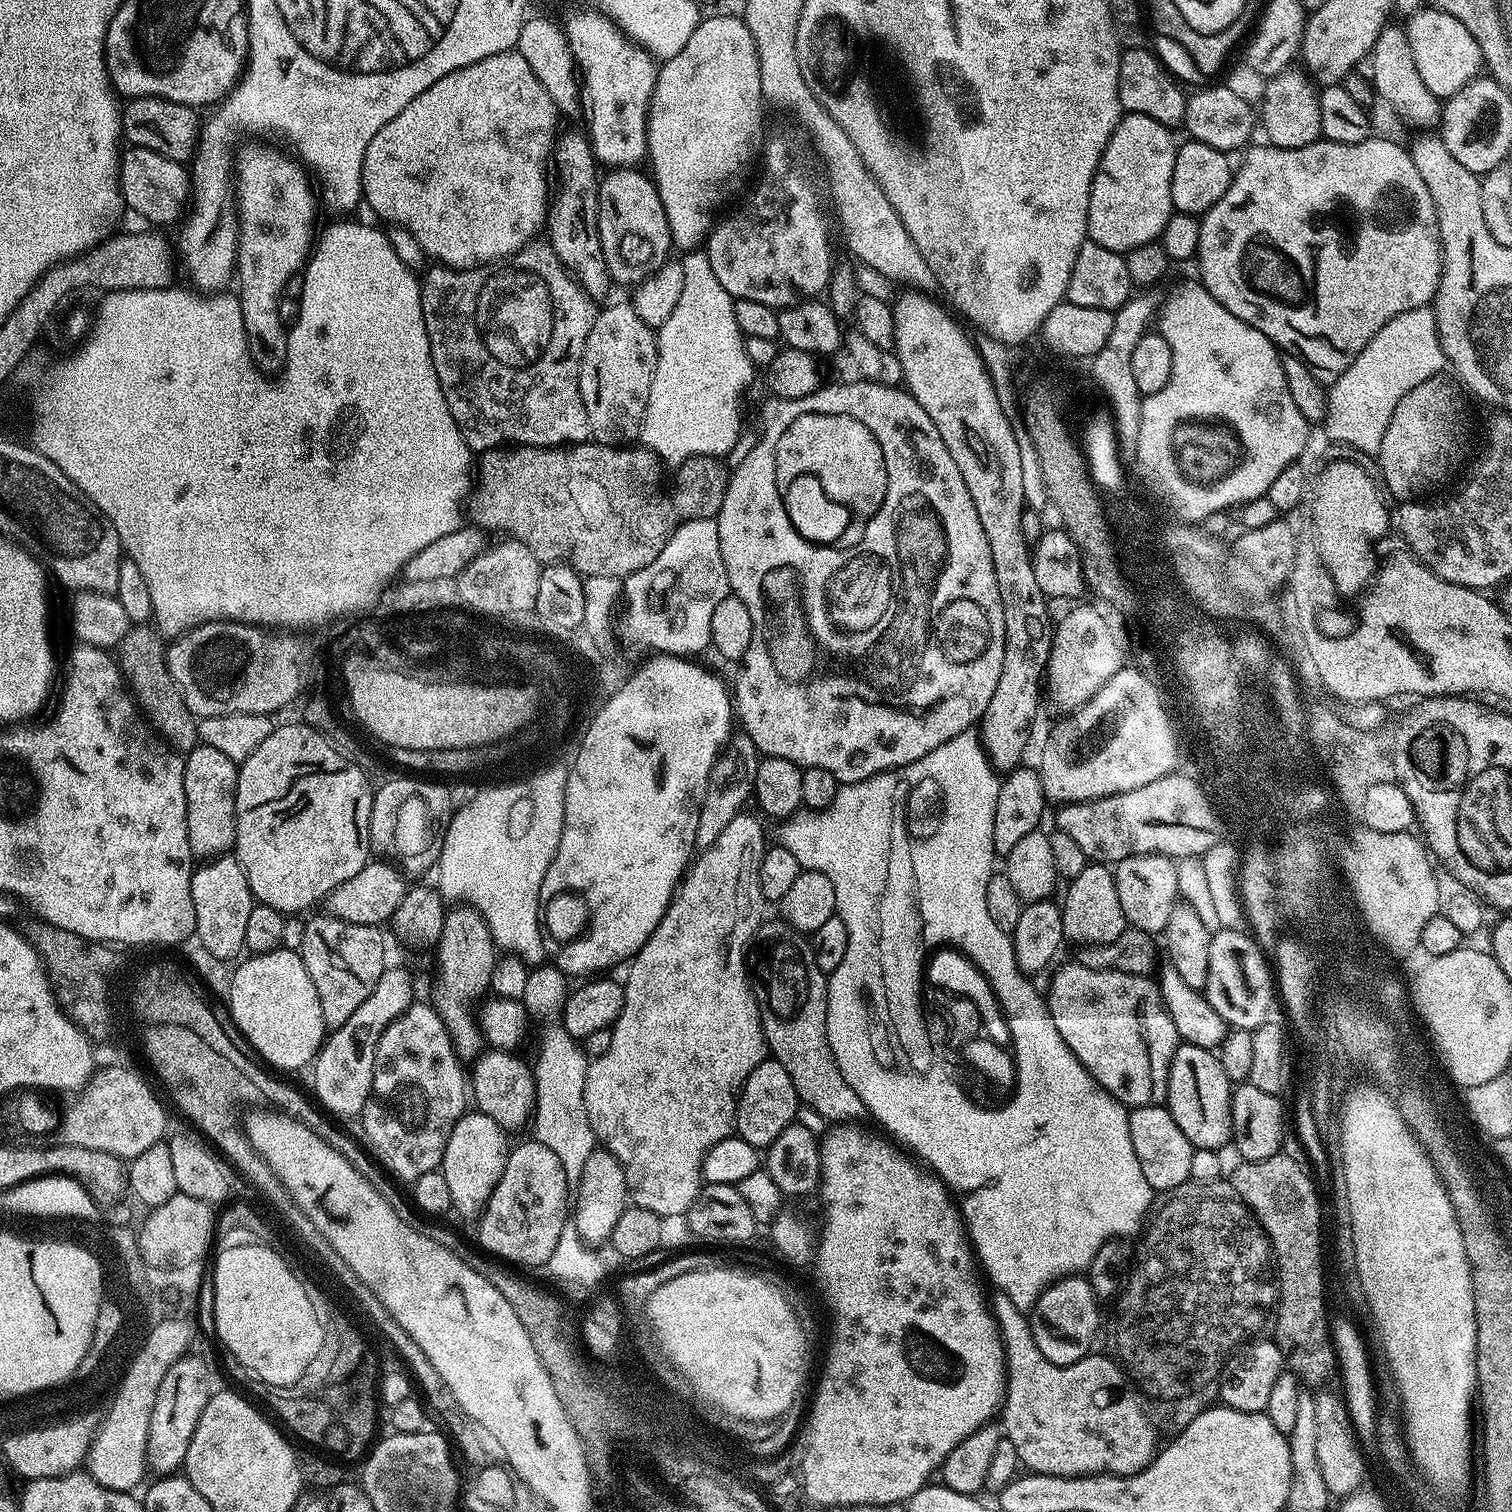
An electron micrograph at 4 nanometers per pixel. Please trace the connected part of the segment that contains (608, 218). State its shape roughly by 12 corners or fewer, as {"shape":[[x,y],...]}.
{"shape":[[636,166],[600,177],[598,234],[617,285],[669,259],[656,181]]}

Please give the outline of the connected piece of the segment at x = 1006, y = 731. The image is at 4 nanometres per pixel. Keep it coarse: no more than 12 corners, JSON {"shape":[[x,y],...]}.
{"shape":[[920,290],[892,304],[903,383],[974,498],[1002,674],[978,722],[1021,767],[1054,631],[1022,532],[1021,455],[973,337]]}

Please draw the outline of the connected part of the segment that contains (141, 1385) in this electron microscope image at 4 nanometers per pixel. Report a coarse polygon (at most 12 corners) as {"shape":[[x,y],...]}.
{"shape":[[145,1350],[128,1373],[88,1475],[141,1487],[166,1358]]}

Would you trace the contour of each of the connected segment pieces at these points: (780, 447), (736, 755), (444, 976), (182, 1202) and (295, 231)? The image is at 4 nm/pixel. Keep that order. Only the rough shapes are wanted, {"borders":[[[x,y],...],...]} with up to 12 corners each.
{"borders":[[[806,412],[774,442],[774,484],[818,472],[862,514],[886,474],[870,428]],[[728,737],[700,802],[696,848],[709,848],[754,796],[762,753]],[[471,906],[445,911],[431,1003],[461,1058],[486,1039],[478,1009],[498,959]],[[178,1194],[139,1225],[152,1264],[208,1256],[213,1205]],[[234,156],[235,275],[248,352],[279,371],[284,287],[314,248],[305,165]]]}

